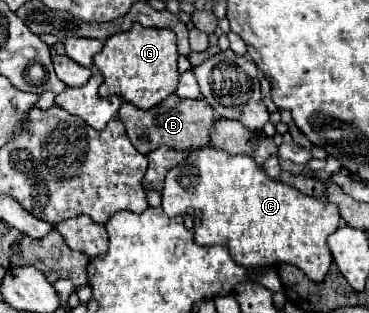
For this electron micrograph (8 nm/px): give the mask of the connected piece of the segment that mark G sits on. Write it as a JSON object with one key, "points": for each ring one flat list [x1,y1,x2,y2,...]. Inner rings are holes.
{"points":[[133,24,127,32,117,32,105,40,105,46,99,54,95,54,93,64,101,70,105,84,99,88,101,97,117,94,125,98,125,102,135,104,141,110,149,110,175,92,179,82,177,72,177,44,175,32,167,28,145,28,141,24]]}

